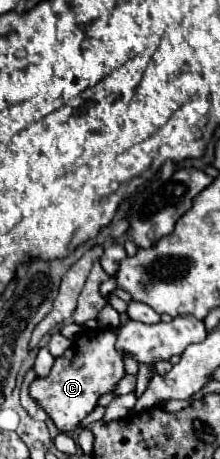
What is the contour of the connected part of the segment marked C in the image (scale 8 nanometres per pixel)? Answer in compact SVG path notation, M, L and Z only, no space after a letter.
M93 329L85 331L73 339L71 347L55 359L47 377L35 377L29 385L29 397L35 399L39 409L47 413L47 417L57 425L59 431L71 433L81 421L93 413L99 403L99 397L111 393L117 383L125 377L123 369L123 353L115 347L117 331L115 329Z

